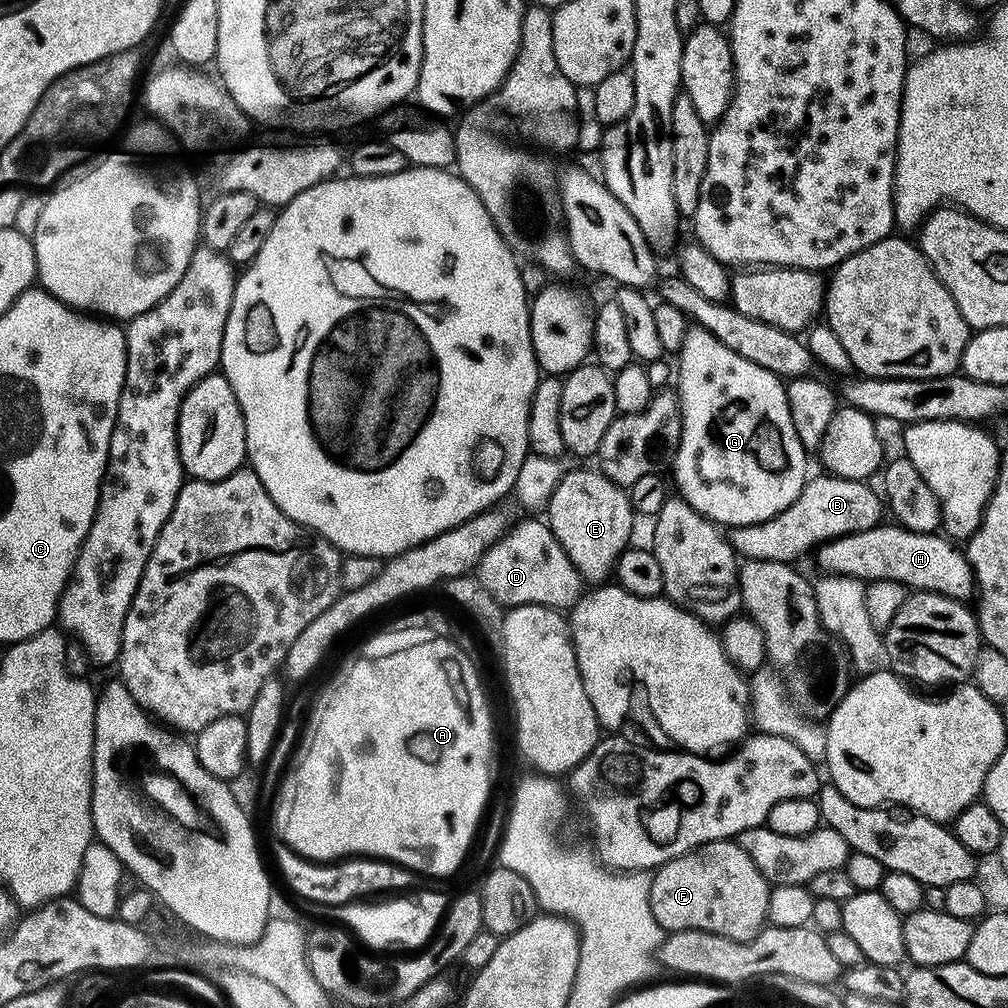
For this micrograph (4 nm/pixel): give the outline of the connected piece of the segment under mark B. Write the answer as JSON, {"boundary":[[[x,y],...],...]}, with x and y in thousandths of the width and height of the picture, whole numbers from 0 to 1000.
{"boundary":[[[824,470],[816,471],[807,471],[799,479],[796,490],[792,490],[792,494],[788,494],[788,498],[784,498],[784,502],[780,506],[776,506],[776,510],[772,510],[760,518],[725,525],[726,545],[735,553],[743,556],[763,556],[764,558],[786,560],[793,552],[800,551],[802,547],[803,551],[819,538],[830,536],[833,532],[842,532],[855,526],[863,526],[874,519],[876,512],[873,511],[878,511],[879,504],[875,499],[874,489],[870,485],[868,488],[863,482],[864,479],[856,476],[840,476],[837,473]]]}

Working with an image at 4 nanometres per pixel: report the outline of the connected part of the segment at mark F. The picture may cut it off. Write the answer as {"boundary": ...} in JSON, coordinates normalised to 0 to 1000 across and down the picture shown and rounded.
{"boundary":[[[729,832],[709,833],[687,841],[681,847],[656,857],[647,869],[645,903],[660,926],[677,923],[696,923],[724,931],[728,935],[744,935],[753,925],[757,925],[762,911],[761,871],[748,859],[740,843]]]}

